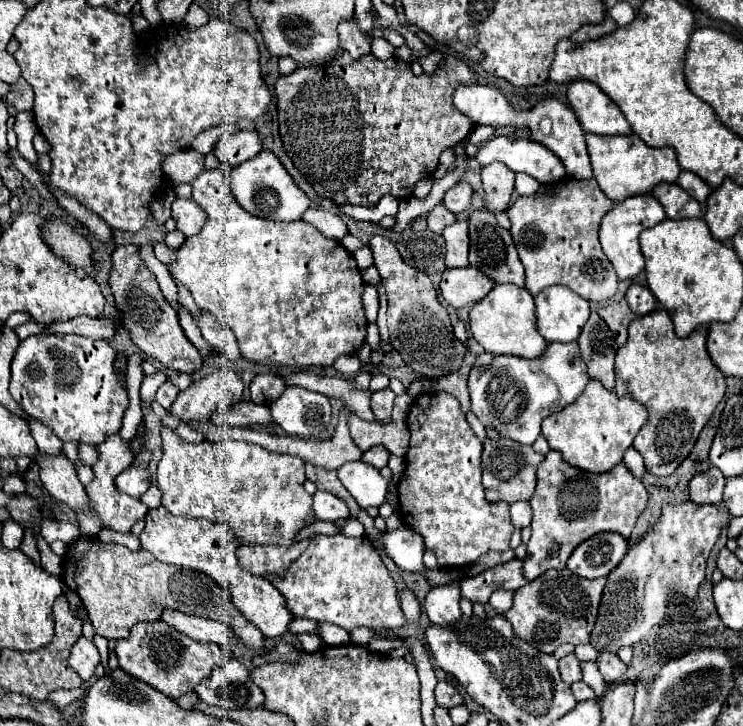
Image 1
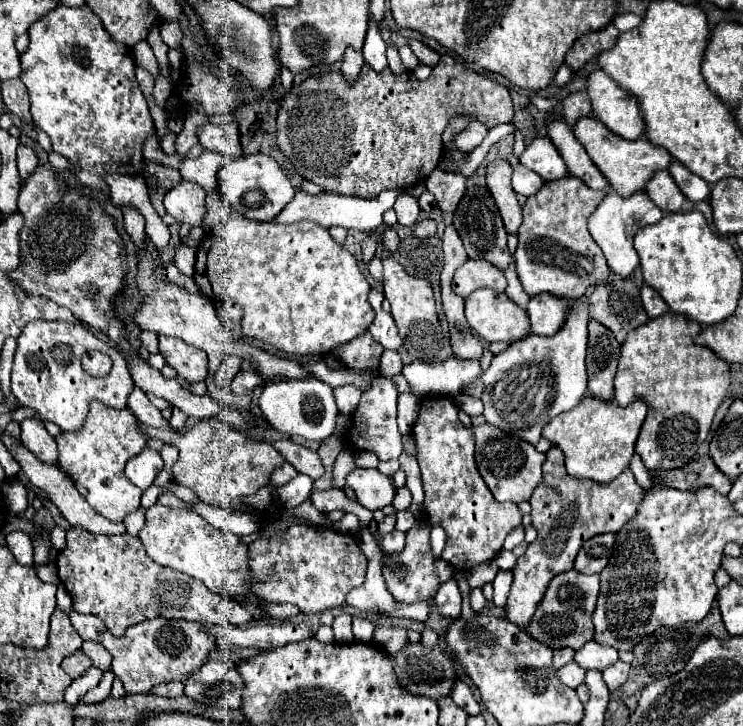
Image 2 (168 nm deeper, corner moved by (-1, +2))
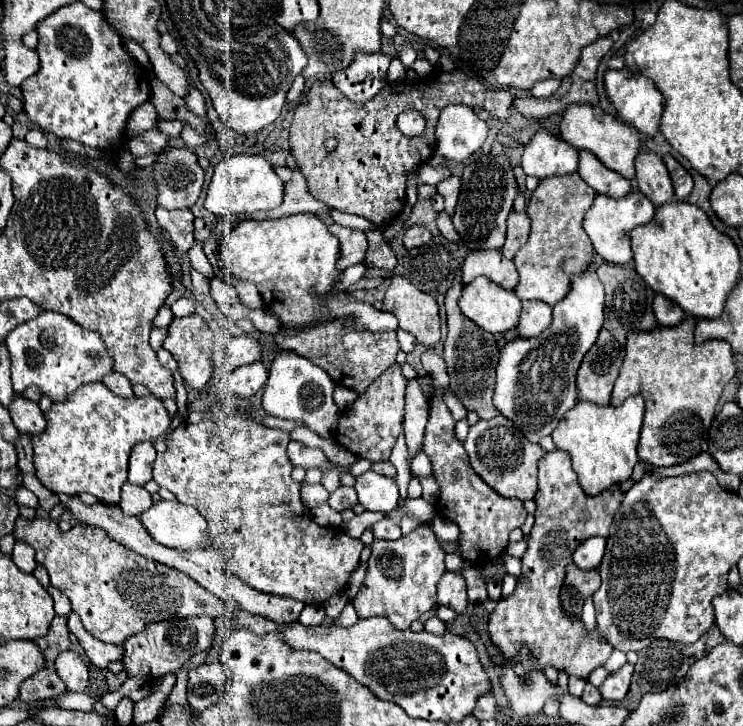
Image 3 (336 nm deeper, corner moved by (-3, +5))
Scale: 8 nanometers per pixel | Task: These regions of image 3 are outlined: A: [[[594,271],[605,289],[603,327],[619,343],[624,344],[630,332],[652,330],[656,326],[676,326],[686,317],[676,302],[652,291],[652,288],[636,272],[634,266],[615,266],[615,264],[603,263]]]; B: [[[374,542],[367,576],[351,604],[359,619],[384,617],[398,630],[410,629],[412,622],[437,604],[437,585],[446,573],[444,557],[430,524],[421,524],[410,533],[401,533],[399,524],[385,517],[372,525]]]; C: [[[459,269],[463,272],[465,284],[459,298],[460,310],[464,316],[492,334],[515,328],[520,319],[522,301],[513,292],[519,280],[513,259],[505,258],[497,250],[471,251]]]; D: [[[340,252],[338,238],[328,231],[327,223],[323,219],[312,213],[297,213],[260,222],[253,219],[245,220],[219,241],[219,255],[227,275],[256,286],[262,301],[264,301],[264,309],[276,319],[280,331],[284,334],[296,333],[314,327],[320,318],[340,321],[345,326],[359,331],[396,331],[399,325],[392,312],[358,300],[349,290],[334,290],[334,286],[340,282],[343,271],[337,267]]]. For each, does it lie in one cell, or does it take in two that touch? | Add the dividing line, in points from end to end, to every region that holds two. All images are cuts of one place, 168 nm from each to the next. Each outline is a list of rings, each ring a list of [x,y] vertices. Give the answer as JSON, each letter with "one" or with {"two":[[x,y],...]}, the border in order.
{"A":{"two":[[655,293],[652,299],[652,310],[659,325]]},"B":{"two":[[403,534],[395,540],[375,539]]},"C":{"two":[[465,285],[476,277],[484,276],[501,287],[512,291]]},"D":"one"}

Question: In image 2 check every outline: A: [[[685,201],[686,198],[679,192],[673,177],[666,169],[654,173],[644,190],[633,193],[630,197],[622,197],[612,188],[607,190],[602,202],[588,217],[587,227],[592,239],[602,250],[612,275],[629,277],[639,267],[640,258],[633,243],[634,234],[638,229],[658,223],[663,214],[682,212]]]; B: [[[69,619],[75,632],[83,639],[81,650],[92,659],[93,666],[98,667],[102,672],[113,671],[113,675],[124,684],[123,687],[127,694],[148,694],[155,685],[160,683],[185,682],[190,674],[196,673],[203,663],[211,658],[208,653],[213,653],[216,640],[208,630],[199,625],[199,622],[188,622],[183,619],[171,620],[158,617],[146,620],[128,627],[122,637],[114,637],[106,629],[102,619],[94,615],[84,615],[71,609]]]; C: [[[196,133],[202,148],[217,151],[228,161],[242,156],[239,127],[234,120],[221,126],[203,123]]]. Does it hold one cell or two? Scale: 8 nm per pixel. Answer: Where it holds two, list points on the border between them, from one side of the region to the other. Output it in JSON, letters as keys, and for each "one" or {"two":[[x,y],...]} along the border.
{"A":{"two":[[643,190],[645,195],[663,213]]},"B":{"two":[[83,641],[93,640],[97,642],[111,656],[111,669]]},"C":"one"}

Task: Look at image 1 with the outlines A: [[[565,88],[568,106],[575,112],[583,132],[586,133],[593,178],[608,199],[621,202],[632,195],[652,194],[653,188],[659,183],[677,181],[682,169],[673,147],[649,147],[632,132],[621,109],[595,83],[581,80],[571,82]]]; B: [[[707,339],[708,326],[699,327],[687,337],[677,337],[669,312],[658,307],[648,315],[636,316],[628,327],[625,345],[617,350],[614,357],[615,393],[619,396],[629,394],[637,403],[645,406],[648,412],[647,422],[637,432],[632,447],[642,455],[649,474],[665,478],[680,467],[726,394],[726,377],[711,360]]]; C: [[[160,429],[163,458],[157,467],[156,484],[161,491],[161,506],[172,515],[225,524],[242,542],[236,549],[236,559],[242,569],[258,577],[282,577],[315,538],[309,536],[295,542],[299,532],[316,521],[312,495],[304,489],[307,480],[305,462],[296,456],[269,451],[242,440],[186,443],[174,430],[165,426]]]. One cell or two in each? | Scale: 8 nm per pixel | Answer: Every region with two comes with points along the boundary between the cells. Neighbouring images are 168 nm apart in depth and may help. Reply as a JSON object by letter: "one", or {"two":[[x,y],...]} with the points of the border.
{"A":{"two":[[631,132],[611,135],[594,134],[592,132],[586,134]]},"B":"one","C":{"two":[[295,543],[288,546],[242,544]]}}

